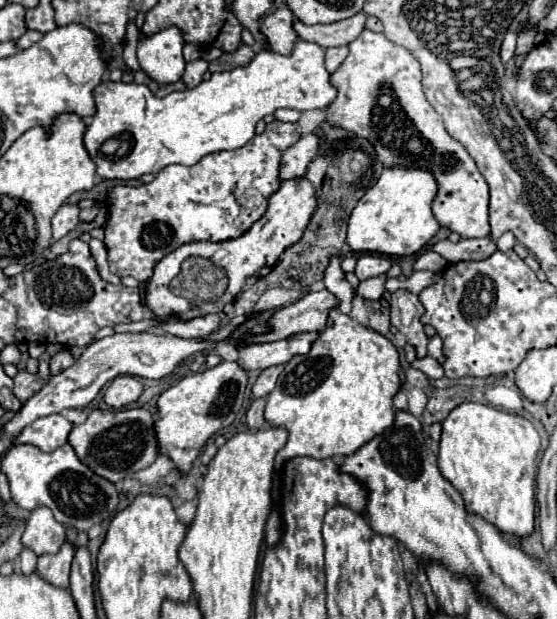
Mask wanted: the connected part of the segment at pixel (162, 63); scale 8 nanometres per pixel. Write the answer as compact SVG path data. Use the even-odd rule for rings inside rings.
M175 27L163 29L151 37L141 37L137 57L141 69L159 85L175 83L181 79L185 61L181 55L183 37Z

